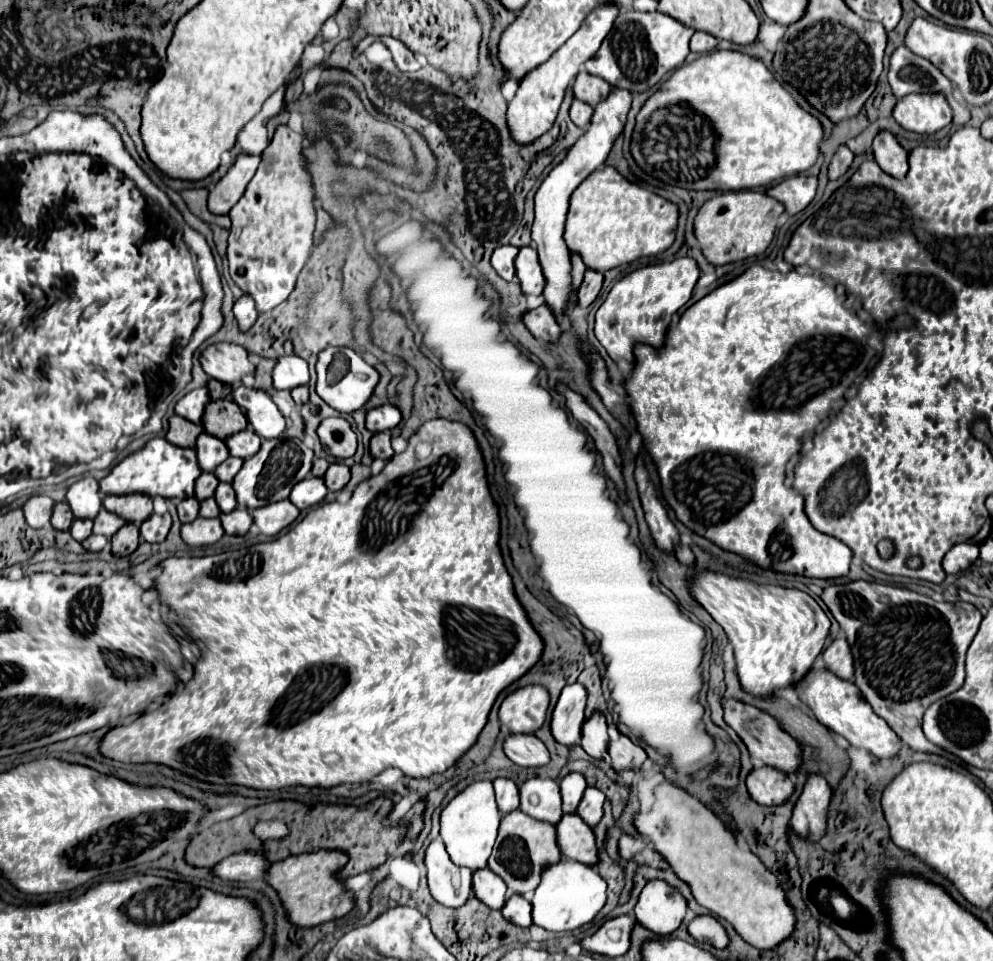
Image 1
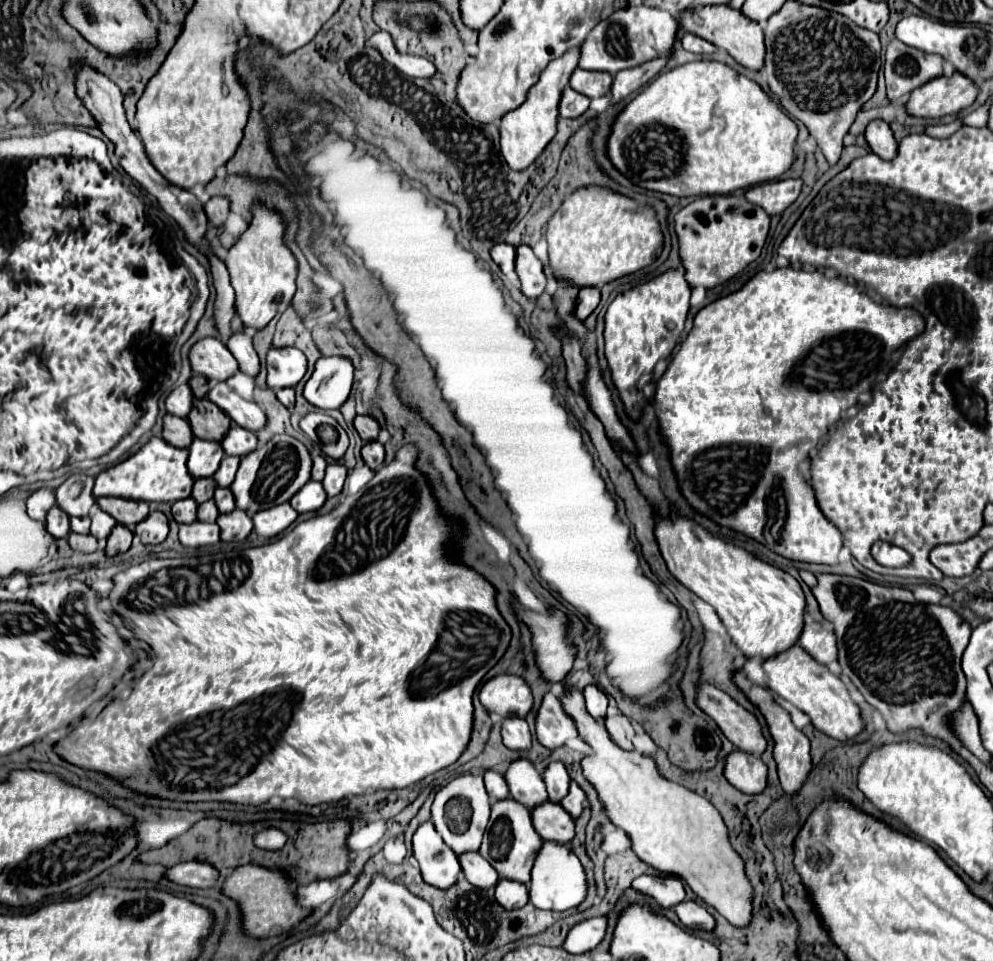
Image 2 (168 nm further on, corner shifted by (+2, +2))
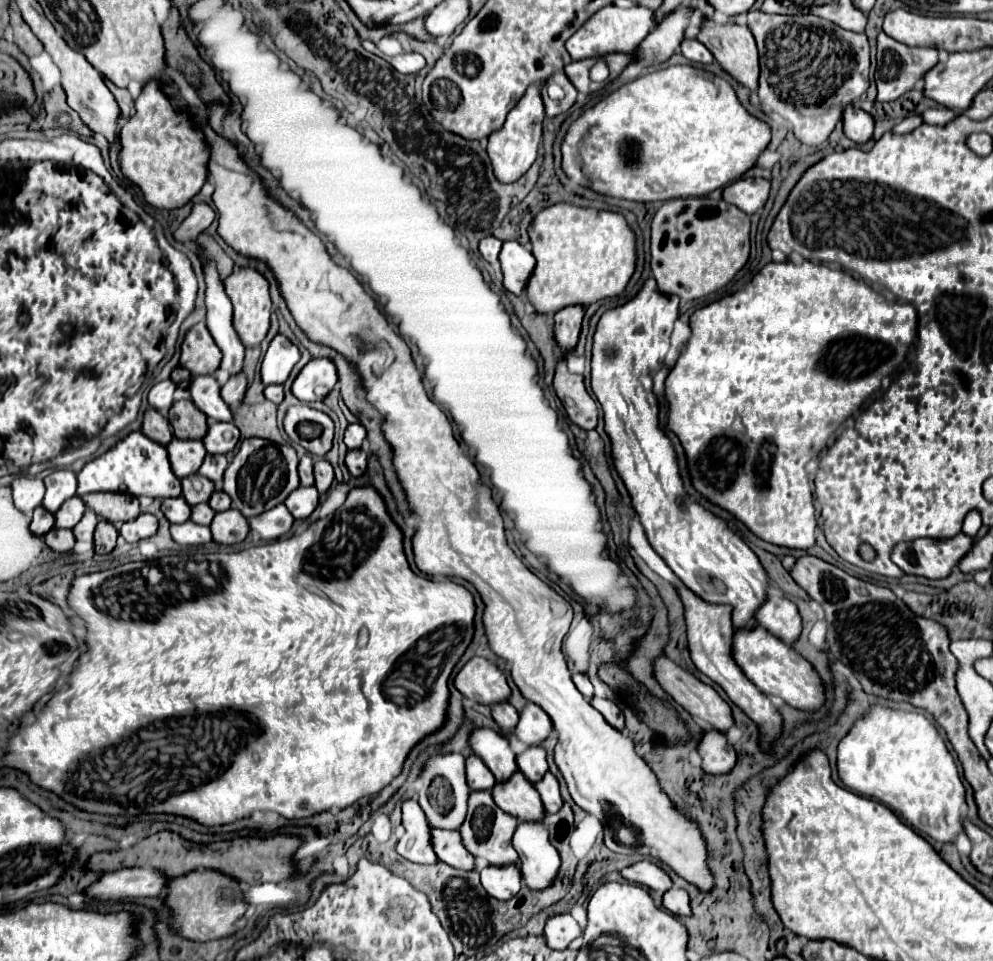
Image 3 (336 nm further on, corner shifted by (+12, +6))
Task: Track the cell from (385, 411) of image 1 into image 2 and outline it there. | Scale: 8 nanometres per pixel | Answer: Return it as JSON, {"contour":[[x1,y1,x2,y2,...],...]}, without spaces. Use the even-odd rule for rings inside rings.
{"contour":[[360,414,360,416,356,416,354,426,356,426,356,430,358,430,358,434,360,434,360,438,364,442,370,442,370,440,378,438,380,422,372,414]]}

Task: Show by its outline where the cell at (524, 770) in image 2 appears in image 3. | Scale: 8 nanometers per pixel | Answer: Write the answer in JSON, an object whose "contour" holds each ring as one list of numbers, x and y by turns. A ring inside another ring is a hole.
{"contour":[[484,726,472,728,468,744,472,754,482,758,498,782,508,780,518,770,516,754,512,752,508,738,500,732]]}

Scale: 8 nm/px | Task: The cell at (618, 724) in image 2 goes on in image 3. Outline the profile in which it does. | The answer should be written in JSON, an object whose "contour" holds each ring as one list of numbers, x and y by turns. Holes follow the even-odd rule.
{"contour":[[594,696,594,698,590,700,590,704,604,716,604,720,606,720,612,728,616,728,616,730,624,730,624,716,622,716,620,708,618,708,612,700]]}

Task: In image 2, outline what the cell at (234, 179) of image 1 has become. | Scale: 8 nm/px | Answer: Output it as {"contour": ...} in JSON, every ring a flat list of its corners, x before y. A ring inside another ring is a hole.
{"contour":[[212,196,206,204,204,204,206,216,214,226,222,226,222,222,226,220,226,214,230,210,230,200,226,196]]}

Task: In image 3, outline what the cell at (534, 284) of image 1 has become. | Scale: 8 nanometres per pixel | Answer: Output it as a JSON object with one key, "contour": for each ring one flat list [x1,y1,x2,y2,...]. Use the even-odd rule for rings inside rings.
{"contour":[[504,242,500,252,500,264,504,274,504,288,516,296,520,296,526,288,528,276,534,270,534,256,524,250,518,242]]}

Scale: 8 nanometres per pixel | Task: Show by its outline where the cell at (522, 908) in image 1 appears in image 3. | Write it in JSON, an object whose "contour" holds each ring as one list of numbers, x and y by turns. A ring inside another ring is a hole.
{"contour":[[516,862,514,866,486,866,480,872,480,878,484,890,498,900,508,900,516,896,522,882,520,868]]}

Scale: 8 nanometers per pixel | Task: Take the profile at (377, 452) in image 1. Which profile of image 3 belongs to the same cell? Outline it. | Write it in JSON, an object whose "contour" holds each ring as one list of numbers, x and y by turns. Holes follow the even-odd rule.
{"contour":[[350,450,348,452,346,466,354,478,362,476,366,472,366,464,368,464,368,454,364,450]]}

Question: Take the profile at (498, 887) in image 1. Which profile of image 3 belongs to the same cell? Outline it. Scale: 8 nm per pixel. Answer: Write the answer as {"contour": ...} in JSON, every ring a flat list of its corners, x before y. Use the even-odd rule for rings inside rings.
{"contour":[[430,826,430,836,438,860,464,872,474,868,474,856,468,854,464,844,460,842,458,830,436,830,434,826]]}

